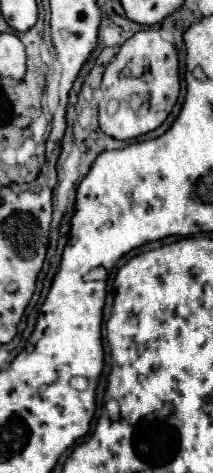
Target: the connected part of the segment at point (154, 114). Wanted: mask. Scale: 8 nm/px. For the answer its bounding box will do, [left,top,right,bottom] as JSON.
[99,29,181,141]

